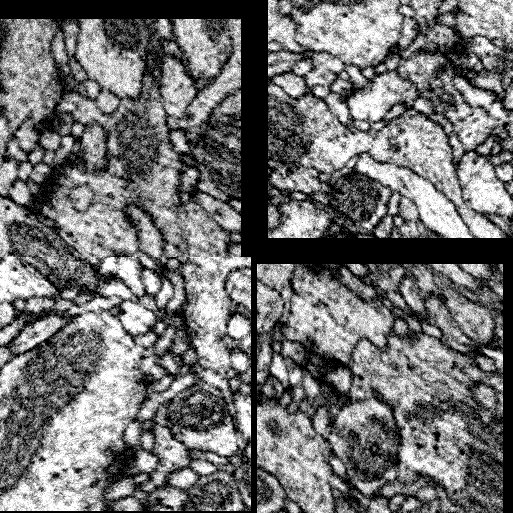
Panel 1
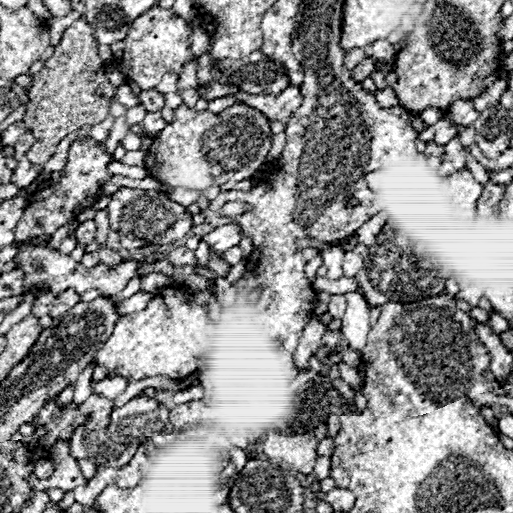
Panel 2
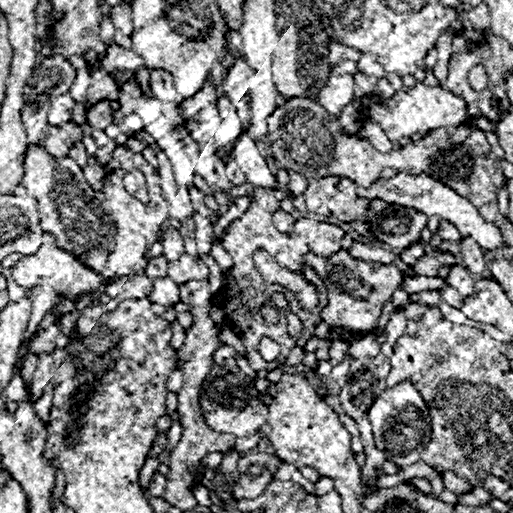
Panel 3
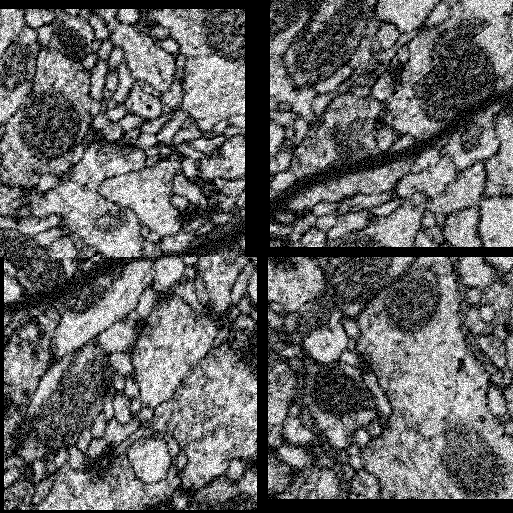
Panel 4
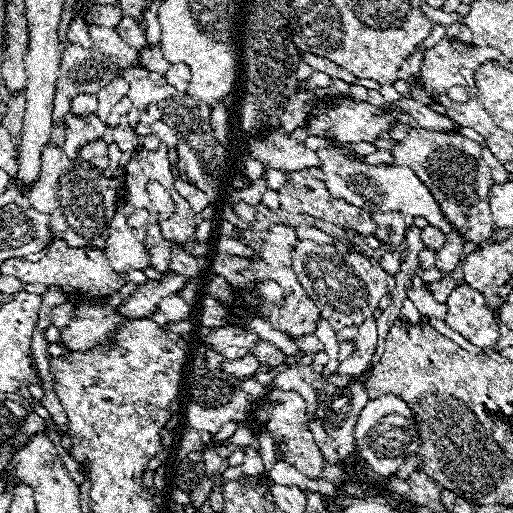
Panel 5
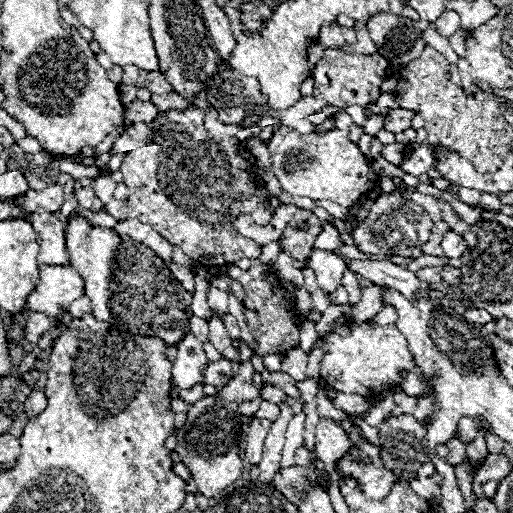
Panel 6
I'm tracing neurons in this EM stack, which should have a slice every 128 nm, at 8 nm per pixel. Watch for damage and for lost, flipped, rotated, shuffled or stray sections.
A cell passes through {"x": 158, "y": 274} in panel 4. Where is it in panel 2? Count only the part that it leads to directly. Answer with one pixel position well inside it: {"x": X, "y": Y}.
{"x": 223, "y": 238}

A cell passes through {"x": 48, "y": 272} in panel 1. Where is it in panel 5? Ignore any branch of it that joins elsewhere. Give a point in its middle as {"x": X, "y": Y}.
{"x": 82, "y": 208}

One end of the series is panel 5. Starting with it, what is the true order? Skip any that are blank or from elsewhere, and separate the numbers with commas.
5, 3, 1, 2, 6, 4

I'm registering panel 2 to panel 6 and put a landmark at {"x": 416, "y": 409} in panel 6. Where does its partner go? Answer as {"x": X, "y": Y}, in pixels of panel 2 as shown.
{"x": 127, "y": 394}

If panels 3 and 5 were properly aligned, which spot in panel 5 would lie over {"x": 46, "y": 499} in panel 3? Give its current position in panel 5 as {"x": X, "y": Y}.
{"x": 65, "y": 507}

